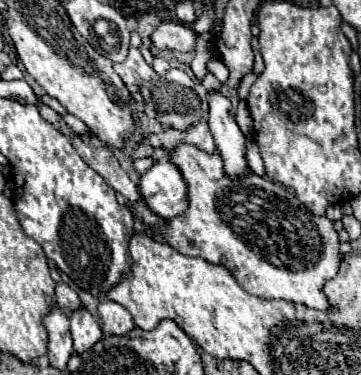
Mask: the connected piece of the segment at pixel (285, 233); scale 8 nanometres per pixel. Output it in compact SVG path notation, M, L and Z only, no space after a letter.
M184 141L166 151L170 155L170 161L180 169L182 179L188 187L188 209L182 215L164 221L162 225L148 227L148 237L174 247L182 255L204 257L210 263L228 265L234 271L238 283L256 297L284 299L322 311L330 307L322 293L322 285L336 275L340 265L338 233L334 231L332 221L312 215L288 187L280 183L274 185L268 177L258 177L252 171L244 177L228 177L218 153L206 153Z

